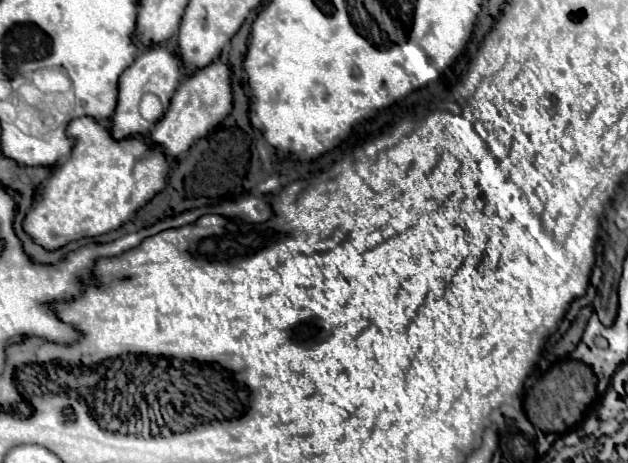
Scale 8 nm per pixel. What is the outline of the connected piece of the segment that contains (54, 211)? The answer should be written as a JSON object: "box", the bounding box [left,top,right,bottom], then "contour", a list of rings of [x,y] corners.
{"box":[22,118,170,252],"contour":[[[90,118],[72,120],[68,136],[74,140],[70,160],[52,172],[22,222],[24,232],[50,252],[70,242],[120,228],[128,216],[164,188],[170,168],[158,146],[150,146],[142,138],[134,138],[134,142],[110,142],[106,124],[94,126]]]}

